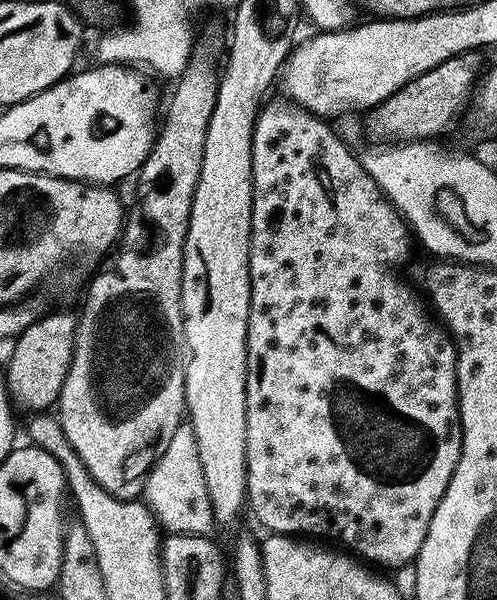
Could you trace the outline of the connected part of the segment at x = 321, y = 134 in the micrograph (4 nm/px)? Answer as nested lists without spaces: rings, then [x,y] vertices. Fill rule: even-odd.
[[[269,99],[261,107],[260,115],[256,117],[254,134],[252,135],[252,229],[250,230],[250,254],[248,269],[250,270],[250,314],[248,315],[248,333],[246,334],[246,350],[248,351],[248,373],[246,374],[246,462],[248,463],[248,495],[247,507],[252,508],[256,520],[269,533],[280,533],[283,536],[314,538],[321,536],[324,540],[337,540],[345,544],[349,553],[357,557],[365,556],[376,564],[389,564],[396,568],[399,564],[411,565],[416,555],[422,550],[422,542],[426,542],[426,530],[430,526],[430,518],[434,518],[434,510],[438,502],[442,502],[442,494],[446,494],[446,486],[450,486],[450,478],[458,466],[458,458],[462,450],[462,430],[460,429],[460,405],[456,399],[456,345],[452,337],[445,334],[435,323],[428,321],[424,308],[418,297],[412,293],[408,284],[403,284],[396,277],[395,268],[412,252],[414,237],[405,222],[404,217],[392,207],[388,197],[381,192],[370,174],[365,170],[359,155],[355,156],[346,145],[340,141],[340,136],[331,128],[327,119],[315,116],[300,105],[287,99]]]

